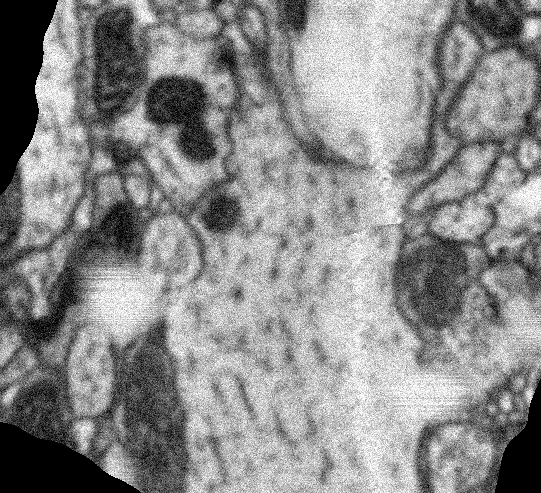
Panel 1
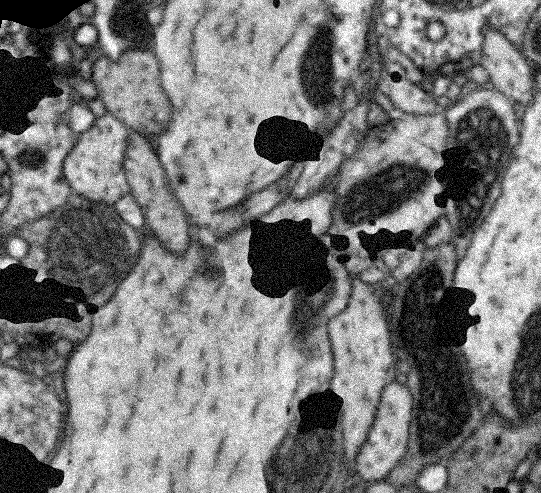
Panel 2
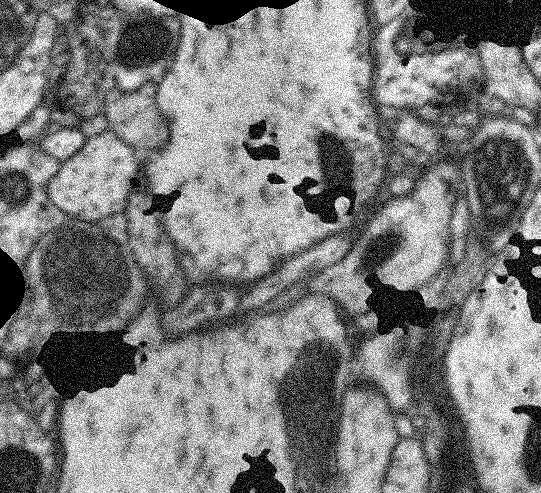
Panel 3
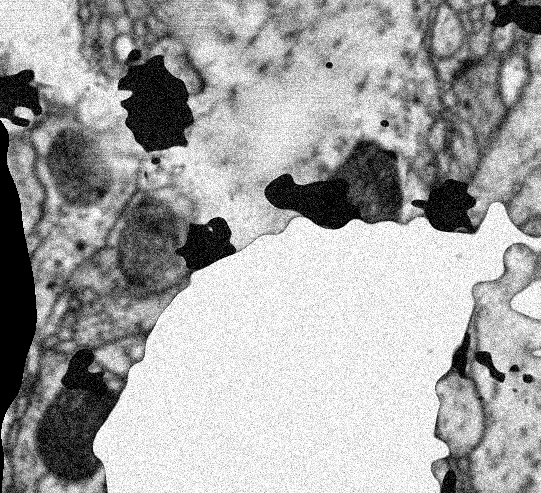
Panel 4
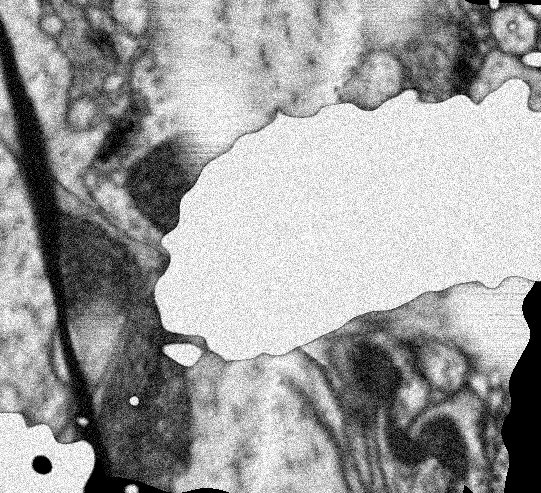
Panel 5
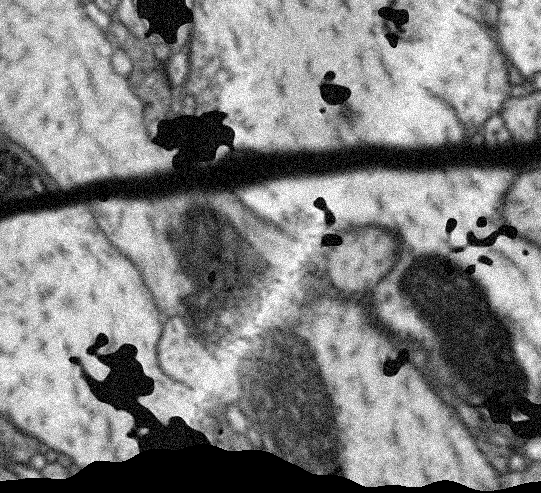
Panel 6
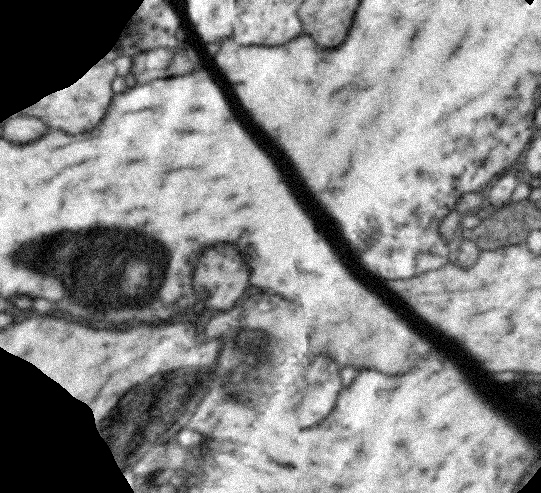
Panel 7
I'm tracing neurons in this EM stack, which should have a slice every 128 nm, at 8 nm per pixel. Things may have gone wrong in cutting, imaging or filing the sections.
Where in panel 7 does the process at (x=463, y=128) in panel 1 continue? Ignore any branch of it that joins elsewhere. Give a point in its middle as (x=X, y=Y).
(x=339, y=0)

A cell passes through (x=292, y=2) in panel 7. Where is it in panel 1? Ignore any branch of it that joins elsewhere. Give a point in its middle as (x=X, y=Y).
(x=464, y=215)

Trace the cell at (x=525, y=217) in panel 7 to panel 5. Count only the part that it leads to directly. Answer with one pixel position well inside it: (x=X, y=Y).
(x=82, y=45)

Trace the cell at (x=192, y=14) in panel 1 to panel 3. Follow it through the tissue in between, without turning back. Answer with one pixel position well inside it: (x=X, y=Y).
(x=408, y=130)

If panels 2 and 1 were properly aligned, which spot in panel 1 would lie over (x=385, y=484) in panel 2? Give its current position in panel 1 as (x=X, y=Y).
(x=64, y=408)

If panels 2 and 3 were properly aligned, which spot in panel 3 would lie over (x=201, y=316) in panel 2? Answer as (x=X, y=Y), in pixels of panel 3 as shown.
(x=205, y=339)

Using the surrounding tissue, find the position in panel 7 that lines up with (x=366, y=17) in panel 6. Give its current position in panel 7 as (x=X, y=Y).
(x=356, y=43)

